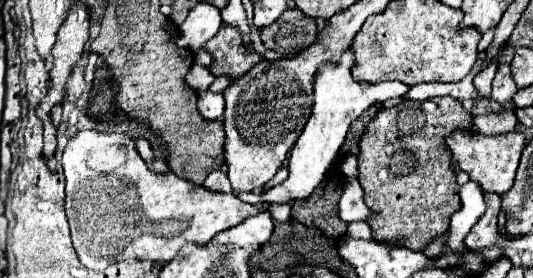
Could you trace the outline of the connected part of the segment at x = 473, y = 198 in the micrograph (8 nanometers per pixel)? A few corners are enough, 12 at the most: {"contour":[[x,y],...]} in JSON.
{"contour":[[480,185],[460,187],[460,209],[452,213],[450,249],[464,237],[486,211]]}

